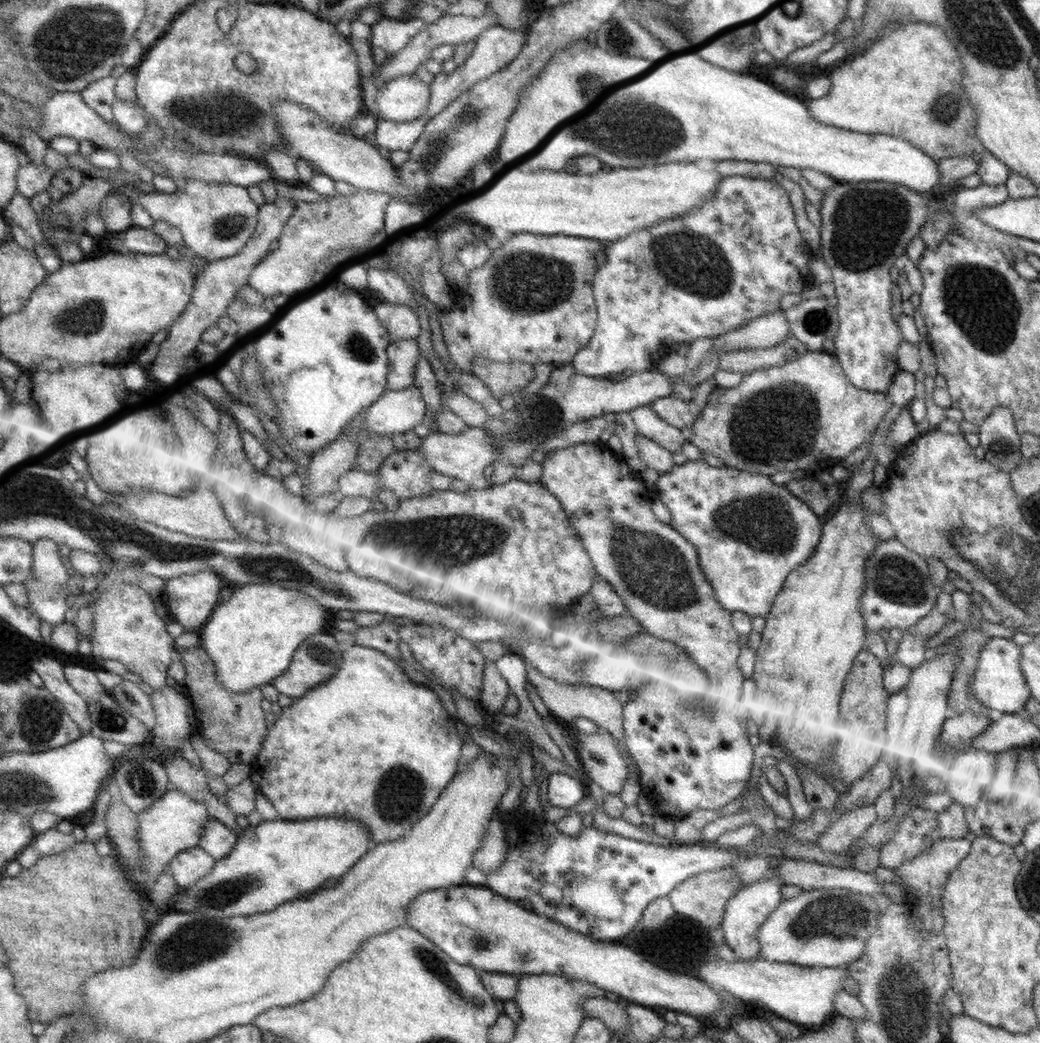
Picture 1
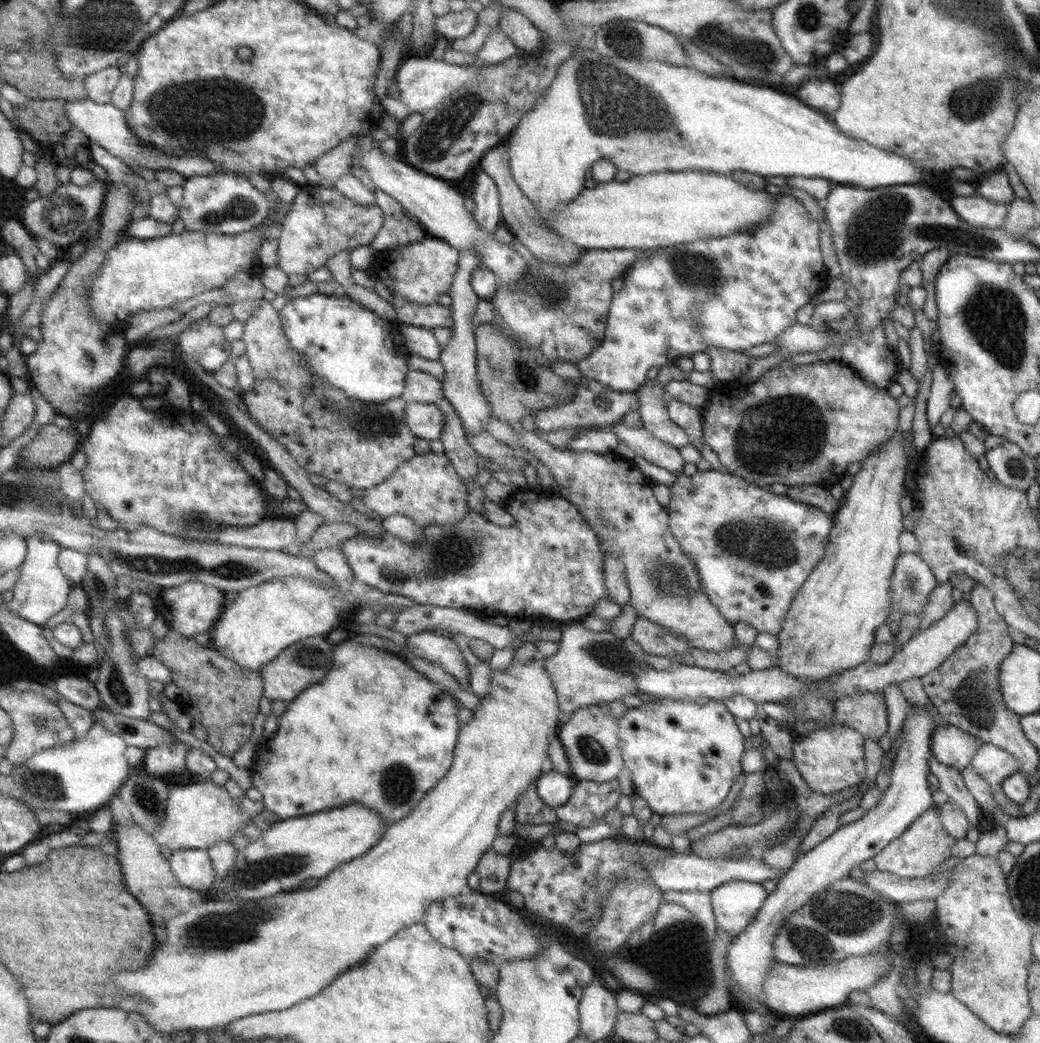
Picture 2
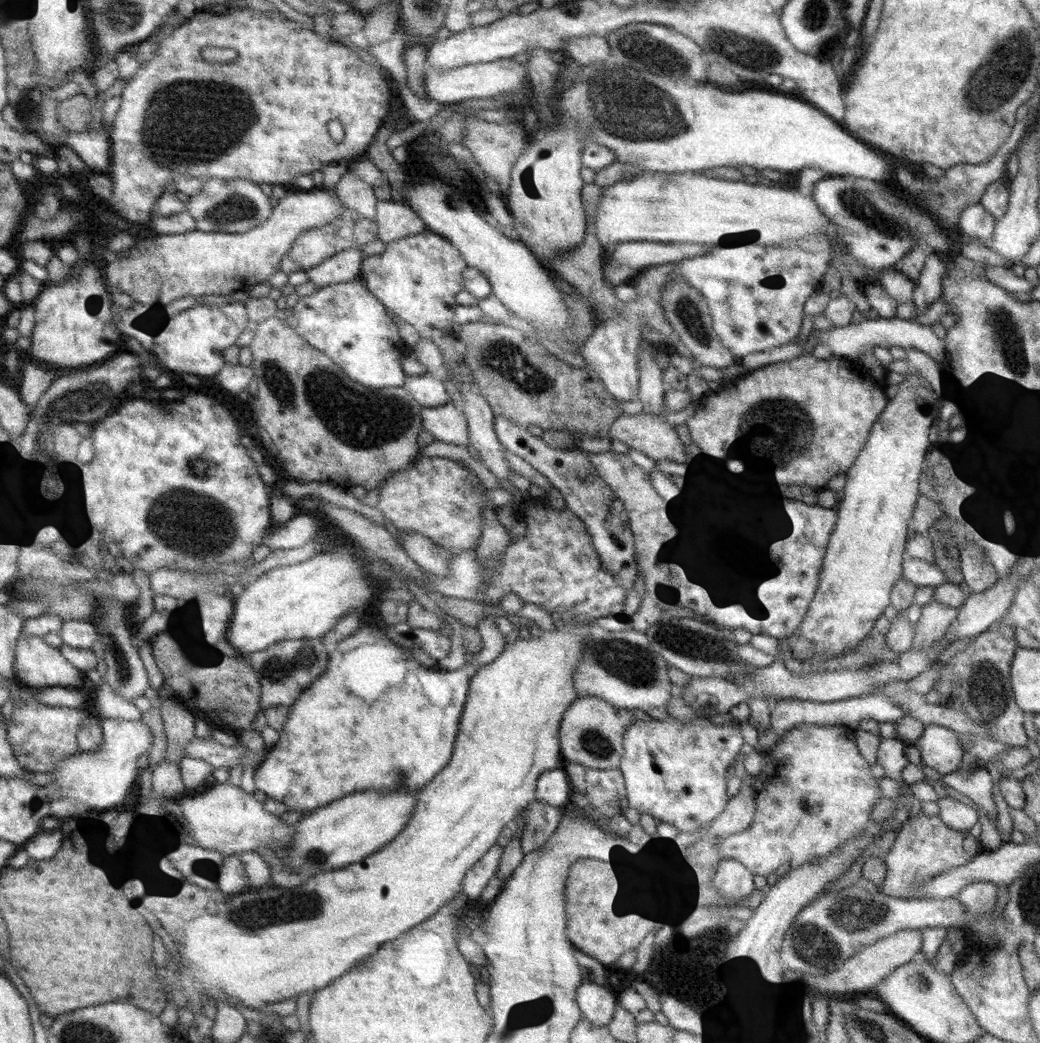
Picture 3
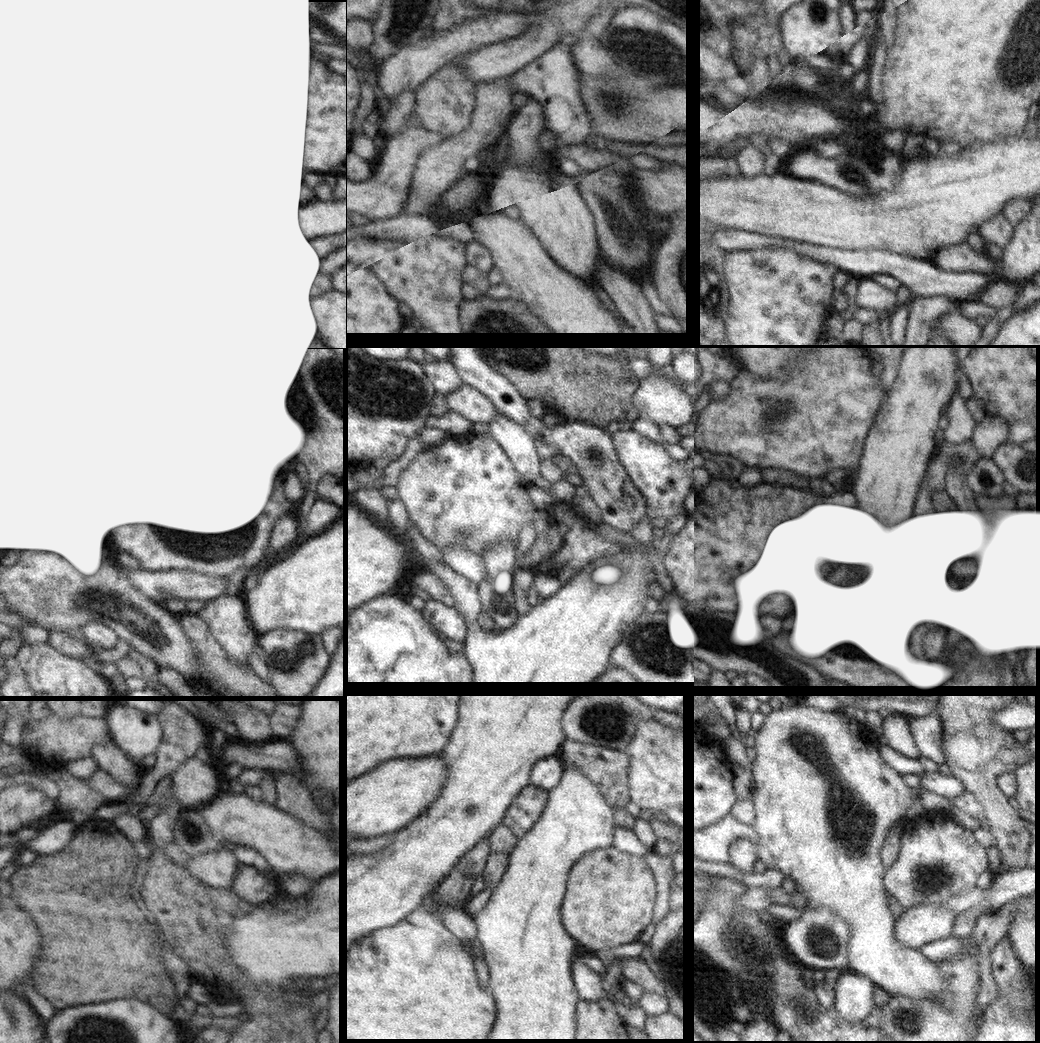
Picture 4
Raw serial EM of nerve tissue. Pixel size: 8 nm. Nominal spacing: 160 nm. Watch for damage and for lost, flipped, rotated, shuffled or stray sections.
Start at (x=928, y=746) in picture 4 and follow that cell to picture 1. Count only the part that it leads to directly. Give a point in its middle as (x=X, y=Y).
(x=958, y=732)

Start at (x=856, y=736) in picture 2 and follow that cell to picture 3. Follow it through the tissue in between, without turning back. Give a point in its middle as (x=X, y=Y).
(x=816, y=791)

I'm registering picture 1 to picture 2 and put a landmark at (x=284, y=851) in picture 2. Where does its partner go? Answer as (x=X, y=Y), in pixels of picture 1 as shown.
(x=289, y=850)

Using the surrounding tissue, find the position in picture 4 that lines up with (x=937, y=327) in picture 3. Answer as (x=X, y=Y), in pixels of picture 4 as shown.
(x=955, y=318)

